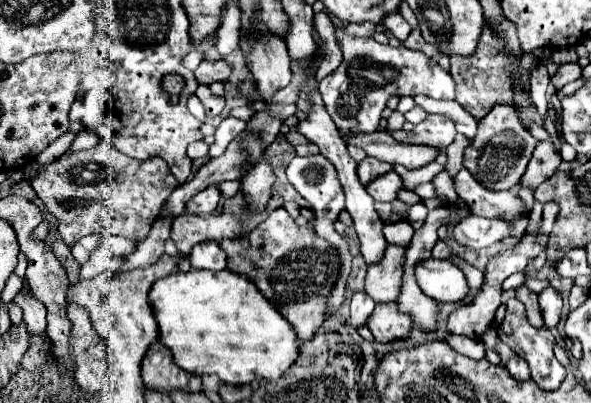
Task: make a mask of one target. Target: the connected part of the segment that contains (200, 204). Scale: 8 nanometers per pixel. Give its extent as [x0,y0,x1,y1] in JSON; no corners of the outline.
[186,185,222,215]

